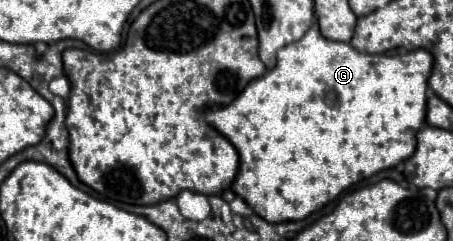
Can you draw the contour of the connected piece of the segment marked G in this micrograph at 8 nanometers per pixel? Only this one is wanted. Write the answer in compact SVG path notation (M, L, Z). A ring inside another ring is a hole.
M311 26L305 36L297 42L291 42L283 46L277 52L277 66L269 70L265 76L251 80L247 88L229 104L229 106L211 106L205 112L205 120L221 132L239 152L239 172L235 180L231 182L231 189L235 195L241 196L263 220L267 222L289 222L289 220L303 220L311 212L321 210L325 204L333 202L343 190L347 190L351 184L369 178L381 170L387 170L403 160L407 160L415 152L415 134L425 124L425 92L427 92L427 78L433 68L433 56L427 50L413 50L400 55L387 56L387 54L363 54L357 52L347 42L333 42L321 36L317 26Z

